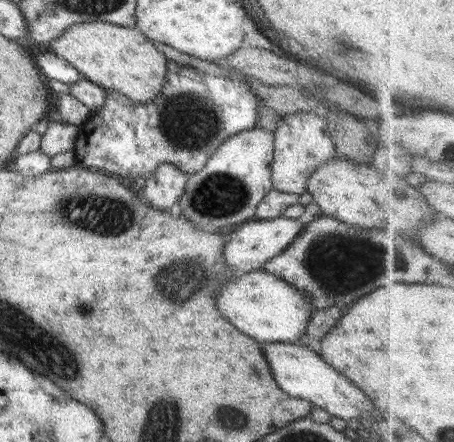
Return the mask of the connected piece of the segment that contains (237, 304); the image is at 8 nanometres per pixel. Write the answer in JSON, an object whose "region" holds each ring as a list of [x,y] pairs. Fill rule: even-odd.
{"region":[[[262,270],[238,272],[228,279],[218,292],[218,310],[242,334],[262,343],[301,344],[306,327],[314,312],[309,298],[296,286],[284,282],[277,275]]]}

